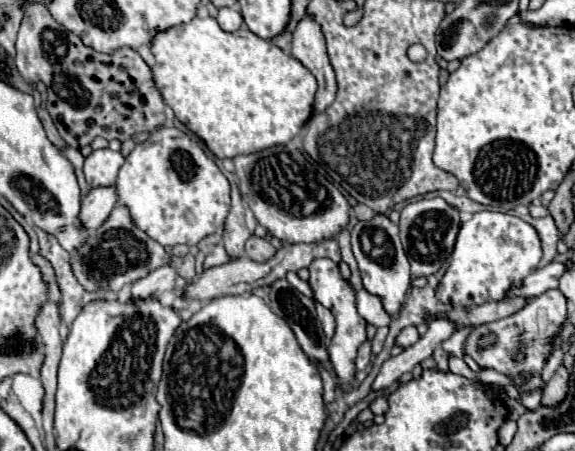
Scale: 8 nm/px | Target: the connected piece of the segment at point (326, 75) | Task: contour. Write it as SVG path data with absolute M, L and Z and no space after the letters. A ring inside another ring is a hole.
M303 17L303 21L297 25L291 43L291 55L315 75L319 89L315 95L313 109L325 111L335 101L337 83L335 83L333 67L327 57L321 27L311 17Z

